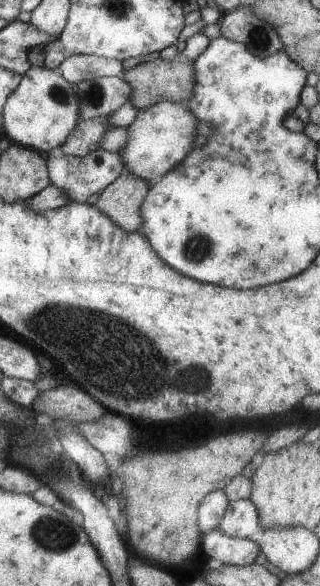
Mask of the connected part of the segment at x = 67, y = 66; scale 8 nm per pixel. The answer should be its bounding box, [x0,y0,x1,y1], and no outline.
[57,55,123,84]

